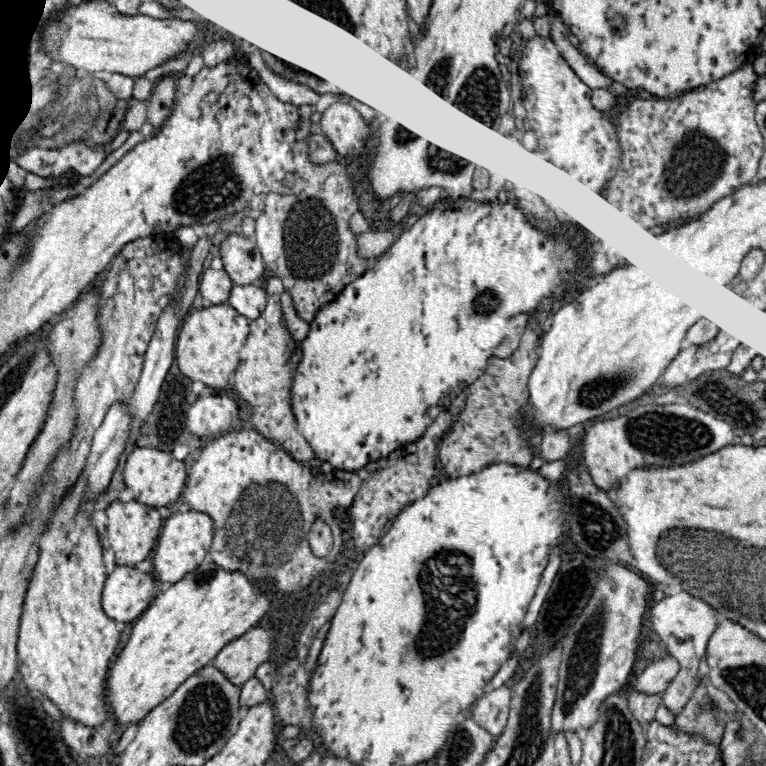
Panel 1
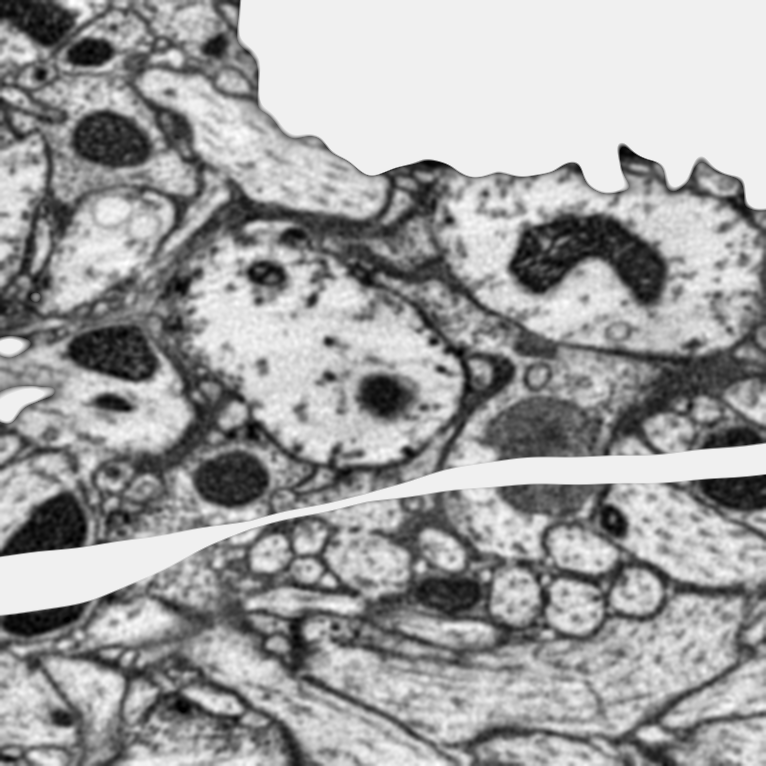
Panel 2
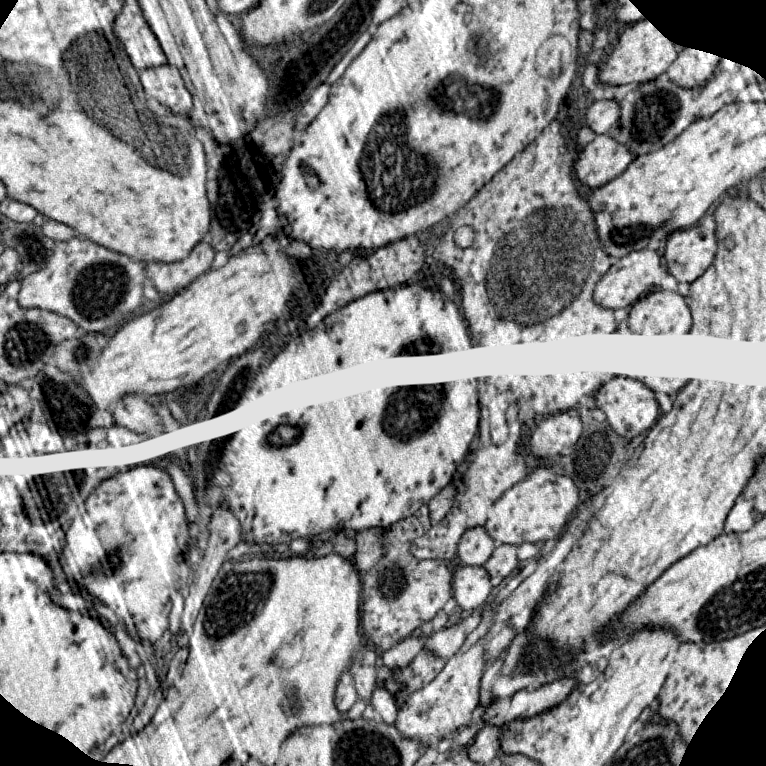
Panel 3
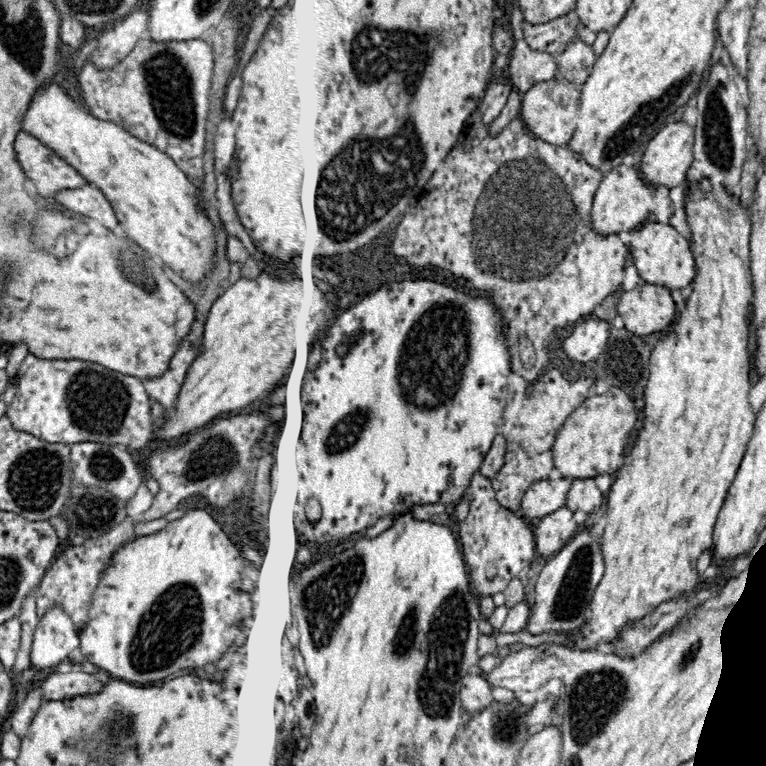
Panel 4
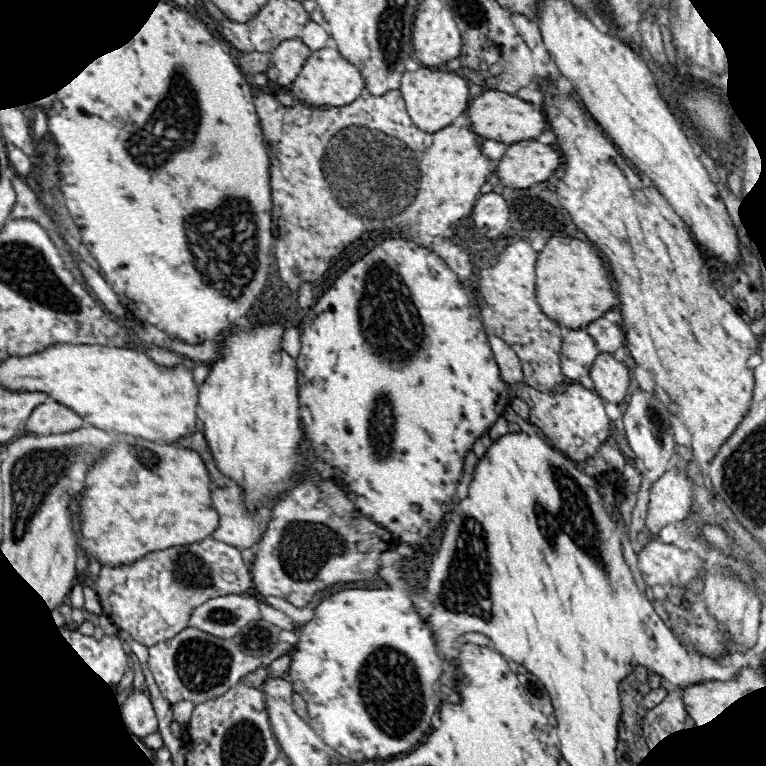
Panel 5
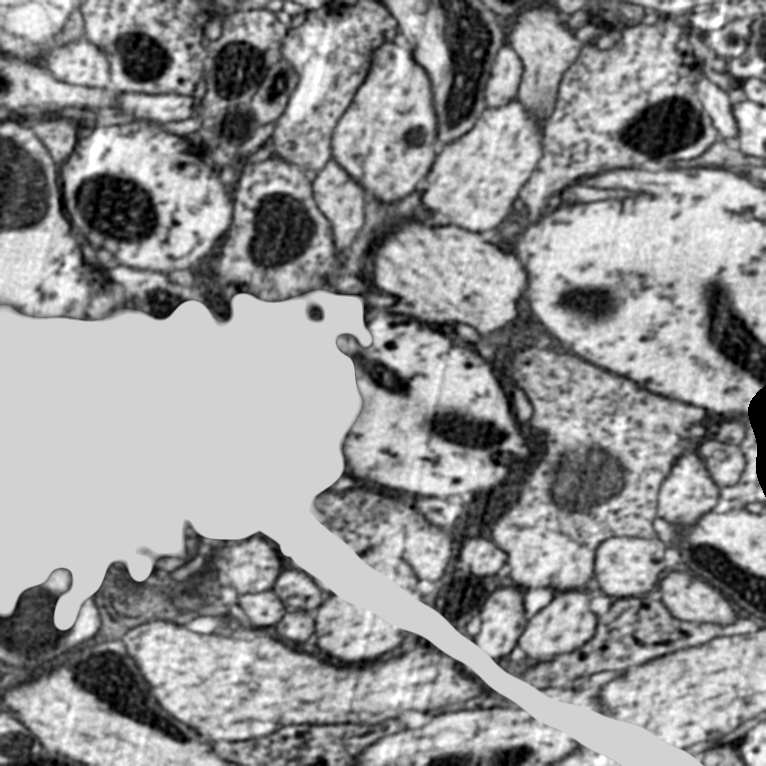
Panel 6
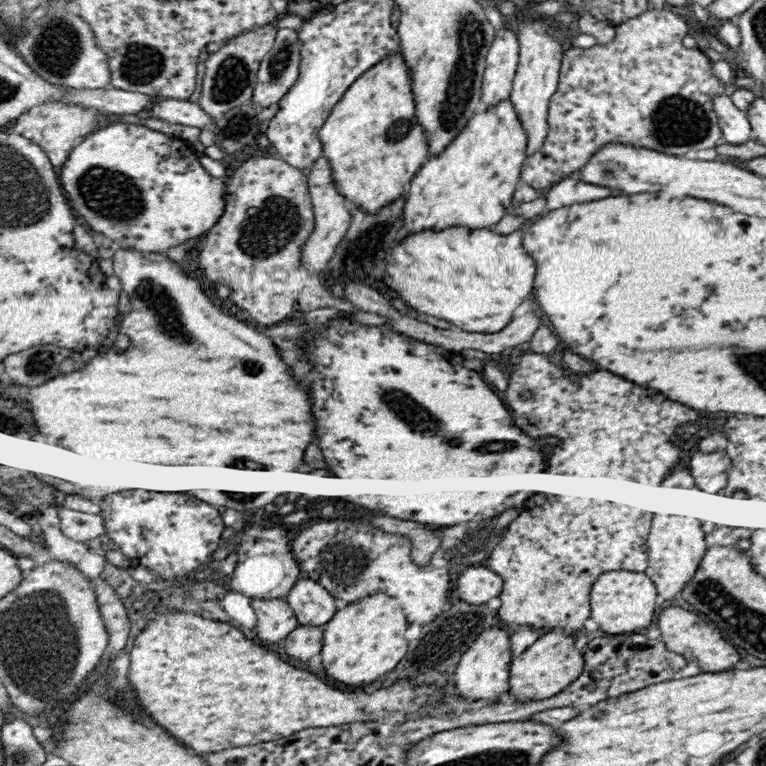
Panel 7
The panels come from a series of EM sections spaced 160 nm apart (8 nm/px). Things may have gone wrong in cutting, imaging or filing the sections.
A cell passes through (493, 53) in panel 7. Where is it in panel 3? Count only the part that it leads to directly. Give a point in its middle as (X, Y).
(162, 84)

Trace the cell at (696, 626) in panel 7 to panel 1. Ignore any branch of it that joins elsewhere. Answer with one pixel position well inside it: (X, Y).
(126, 592)

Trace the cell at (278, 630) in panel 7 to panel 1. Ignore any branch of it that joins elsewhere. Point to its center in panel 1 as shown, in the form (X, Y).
(243, 260)

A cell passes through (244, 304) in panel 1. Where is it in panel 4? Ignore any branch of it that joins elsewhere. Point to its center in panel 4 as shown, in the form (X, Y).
(544, 498)

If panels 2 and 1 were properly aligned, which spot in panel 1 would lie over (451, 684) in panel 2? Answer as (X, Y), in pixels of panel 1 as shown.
(81, 383)

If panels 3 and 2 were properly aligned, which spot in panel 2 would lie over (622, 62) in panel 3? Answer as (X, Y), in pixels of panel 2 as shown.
(765, 403)

